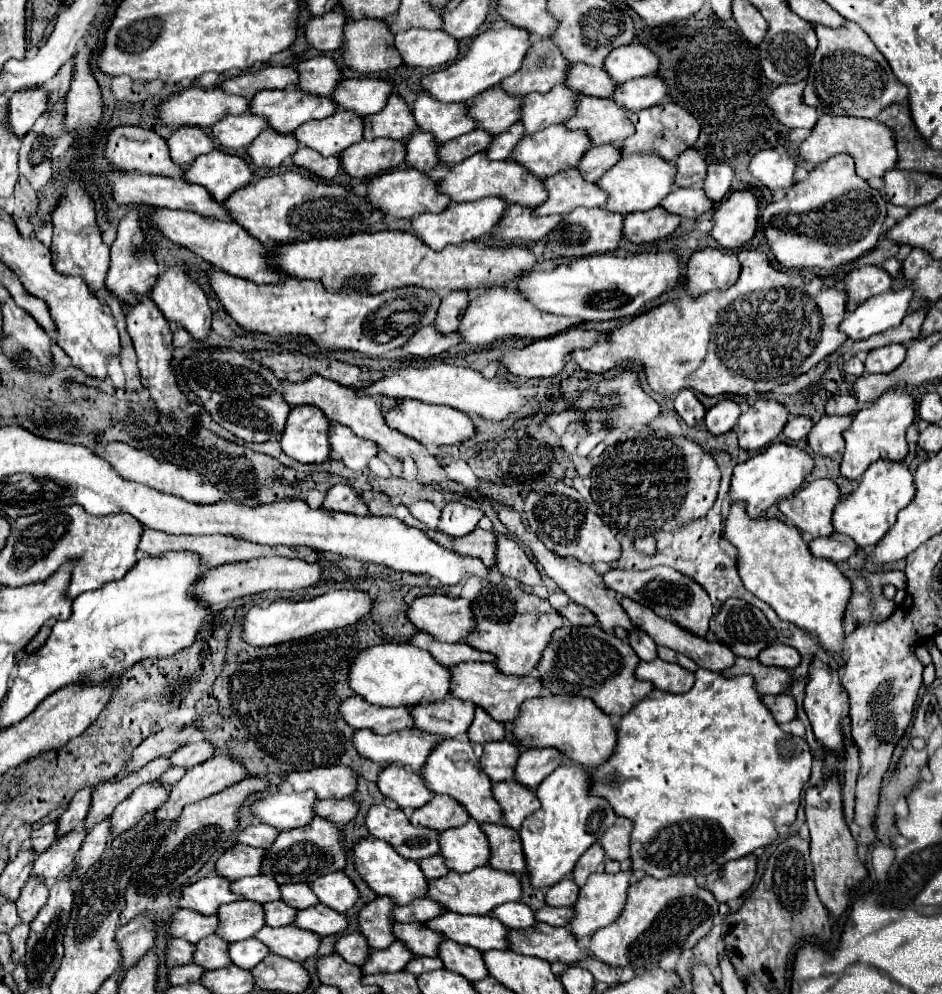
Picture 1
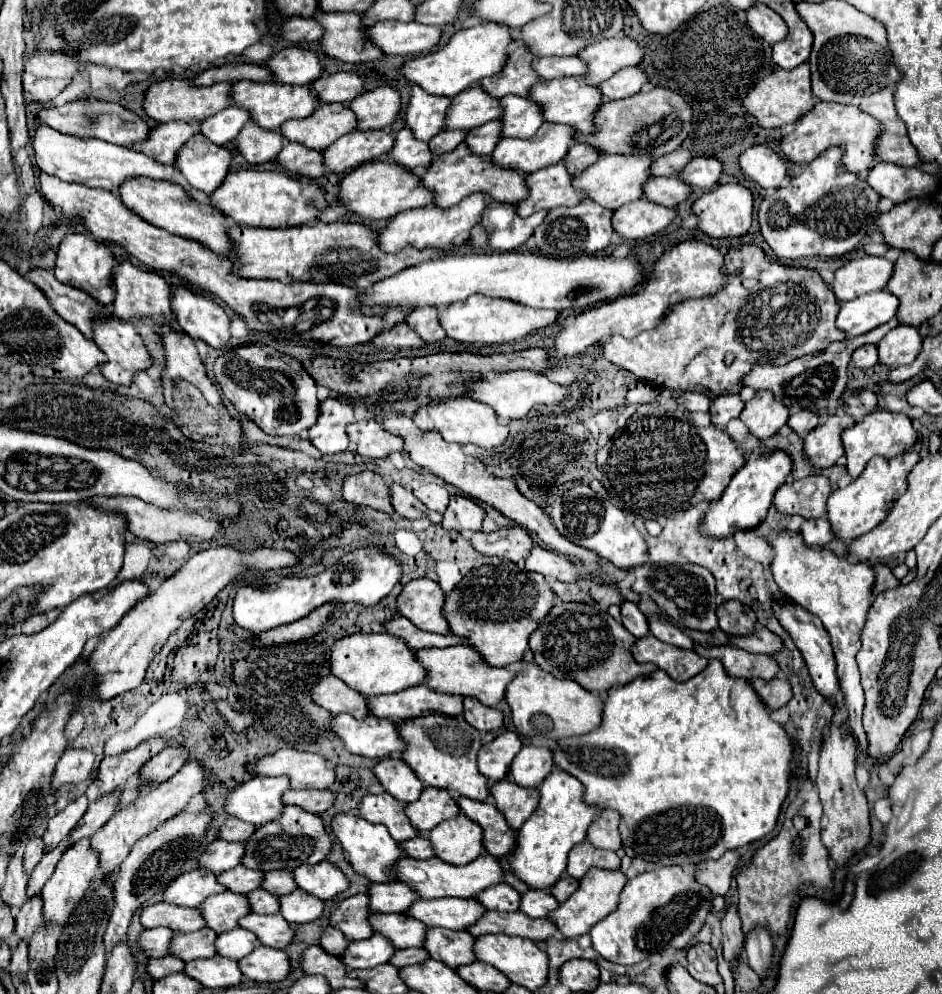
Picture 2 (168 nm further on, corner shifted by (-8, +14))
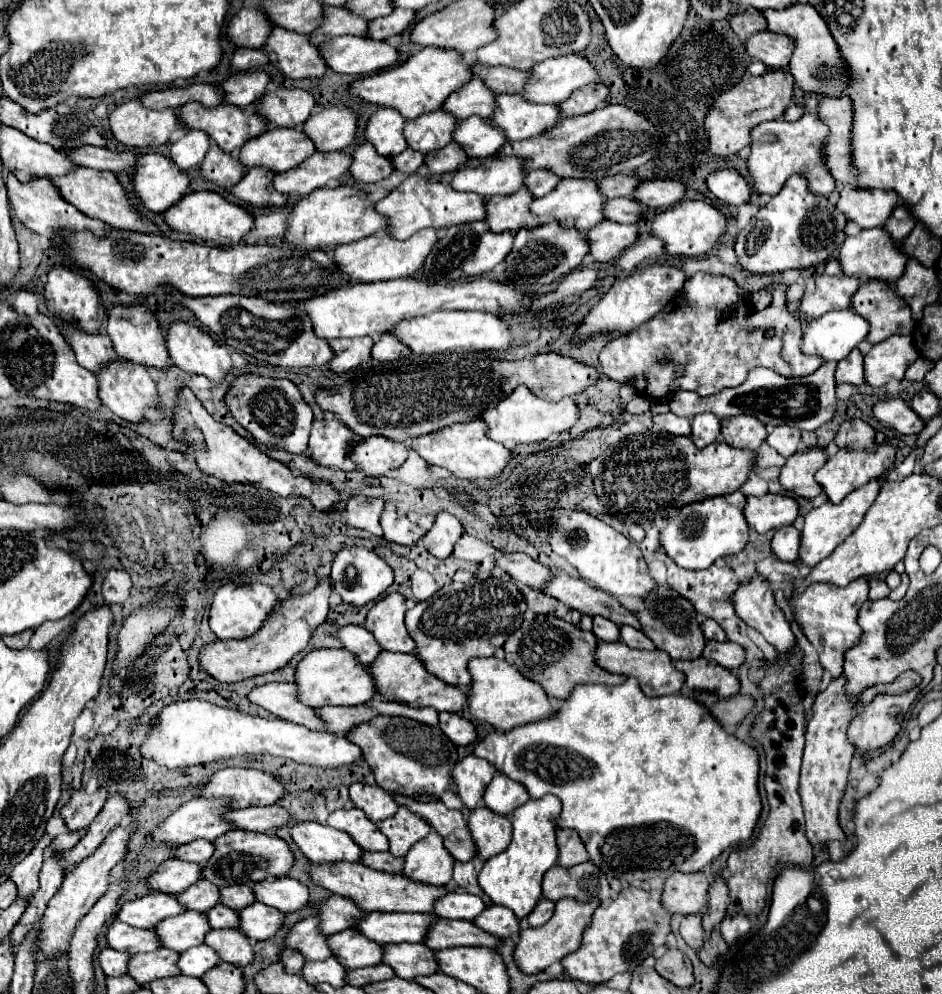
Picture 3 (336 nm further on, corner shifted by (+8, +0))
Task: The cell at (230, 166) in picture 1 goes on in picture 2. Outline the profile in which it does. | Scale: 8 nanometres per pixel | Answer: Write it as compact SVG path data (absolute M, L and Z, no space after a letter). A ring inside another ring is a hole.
M202 134L192 136L176 154L174 168L186 178L194 190L212 194L228 174L232 152L208 142Z

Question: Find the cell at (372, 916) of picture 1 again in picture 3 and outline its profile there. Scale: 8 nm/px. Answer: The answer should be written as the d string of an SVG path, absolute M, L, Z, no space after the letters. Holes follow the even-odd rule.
M310 916L300 920L292 932L286 938L288 948L296 948L304 952L304 958L308 960L326 960L332 956L332 950L328 946L328 936L324 936L318 928L320 918Z

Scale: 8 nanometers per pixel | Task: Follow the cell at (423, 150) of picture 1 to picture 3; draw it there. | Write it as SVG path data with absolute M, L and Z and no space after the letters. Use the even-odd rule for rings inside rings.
M370 142L360 144L352 154L352 158L354 162L352 162L350 174L362 182L380 182L396 170L392 160L386 156L380 156Z

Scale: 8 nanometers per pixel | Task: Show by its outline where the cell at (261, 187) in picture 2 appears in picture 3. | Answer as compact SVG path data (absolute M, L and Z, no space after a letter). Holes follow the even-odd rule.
M200 190L200 192L186 194L176 206L166 210L164 220L178 232L194 234L198 238L214 242L216 246L234 246L234 244L242 244L246 234L252 230L256 216L244 210L242 206L226 200L220 192Z

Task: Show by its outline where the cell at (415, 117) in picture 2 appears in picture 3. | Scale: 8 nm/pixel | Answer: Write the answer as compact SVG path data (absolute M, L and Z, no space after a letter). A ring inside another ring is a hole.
M380 108L366 126L366 140L376 146L376 152L386 158L396 158L408 148L404 138L406 118L396 108Z

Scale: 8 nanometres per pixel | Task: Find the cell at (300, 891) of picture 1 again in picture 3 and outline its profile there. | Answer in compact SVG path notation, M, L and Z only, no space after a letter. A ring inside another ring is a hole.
M234 884L234 886L228 886L228 888L222 888L220 890L220 902L234 908L234 910L242 910L250 904L256 902L254 898L254 890L246 884Z

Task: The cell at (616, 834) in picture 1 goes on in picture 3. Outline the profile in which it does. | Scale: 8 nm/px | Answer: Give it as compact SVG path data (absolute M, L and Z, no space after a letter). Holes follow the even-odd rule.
M568 828L558 830L558 848L560 848L558 864L564 866L564 868L572 868L576 864L582 864L582 862L590 860L586 844L576 834L576 830L568 830Z

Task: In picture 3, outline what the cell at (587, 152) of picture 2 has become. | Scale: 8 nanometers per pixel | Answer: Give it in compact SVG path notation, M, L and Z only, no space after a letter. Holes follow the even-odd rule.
M544 168L542 170L530 170L528 180L524 180L526 188L530 188L530 192L536 198L542 198L548 192L552 192L558 182L560 182L560 176L556 176L552 170L544 170Z

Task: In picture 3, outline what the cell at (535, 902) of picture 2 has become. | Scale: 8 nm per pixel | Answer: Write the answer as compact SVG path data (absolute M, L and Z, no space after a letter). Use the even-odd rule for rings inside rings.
M488 906L474 922L498 938L510 938L520 932L520 918L504 906Z

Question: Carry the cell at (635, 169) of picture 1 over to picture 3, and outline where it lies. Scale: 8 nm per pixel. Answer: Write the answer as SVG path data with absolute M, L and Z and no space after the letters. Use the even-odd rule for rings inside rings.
M564 178L564 180L560 180L560 184L548 196L536 198L532 202L532 212L538 214L542 218L542 222L558 220L564 226L574 226L574 228L580 228L580 230L588 230L588 228L594 228L596 224L600 224L604 220L604 204L606 202L608 202L608 198L604 198L604 194L600 192L600 188L594 180Z

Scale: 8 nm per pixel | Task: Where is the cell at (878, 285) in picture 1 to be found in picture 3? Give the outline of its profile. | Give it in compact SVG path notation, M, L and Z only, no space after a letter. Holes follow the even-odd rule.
M816 276L816 290L804 294L800 304L800 316L820 318L830 310L848 310L852 306L852 296L860 288L860 278L856 276Z

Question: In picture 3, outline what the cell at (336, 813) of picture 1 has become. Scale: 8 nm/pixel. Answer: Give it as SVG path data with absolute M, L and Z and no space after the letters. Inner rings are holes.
M274 804L274 806L248 806L248 808L232 810L224 814L224 818L242 830L276 834L278 828L282 828L292 820L292 814L288 808Z

